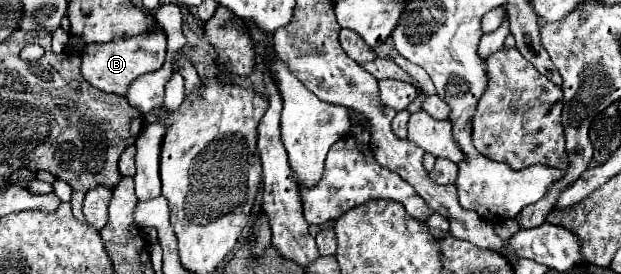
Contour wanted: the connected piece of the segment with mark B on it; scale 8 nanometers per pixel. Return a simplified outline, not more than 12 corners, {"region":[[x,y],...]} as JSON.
{"region":[[166,32],[86,44],[80,72],[94,88],[124,96],[158,70]]}

